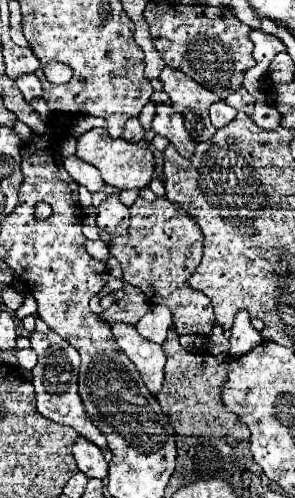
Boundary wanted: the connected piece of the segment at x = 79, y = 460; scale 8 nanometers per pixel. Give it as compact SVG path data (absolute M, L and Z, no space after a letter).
M78 438L76 444L72 446L74 460L78 464L78 470L84 472L88 478L98 478L104 480L108 476L108 462L104 460L104 454L98 446L88 442L86 438Z

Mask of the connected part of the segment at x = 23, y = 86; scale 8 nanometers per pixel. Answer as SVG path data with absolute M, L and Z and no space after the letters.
M24 74L24 76L20 76L20 78L16 80L16 84L18 84L20 92L24 94L24 98L26 98L28 102L42 96L42 84L40 84L40 80L38 80L34 74Z

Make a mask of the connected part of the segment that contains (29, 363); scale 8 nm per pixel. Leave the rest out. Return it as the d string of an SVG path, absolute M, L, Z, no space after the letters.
M30 348L18 350L18 366L24 370L32 370L36 366L36 354Z

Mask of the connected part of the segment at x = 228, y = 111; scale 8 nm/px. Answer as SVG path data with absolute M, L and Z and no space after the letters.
M218 100L210 106L210 120L216 128L222 128L226 126L226 122L234 120L234 114L236 114L236 108L228 106L224 100Z

